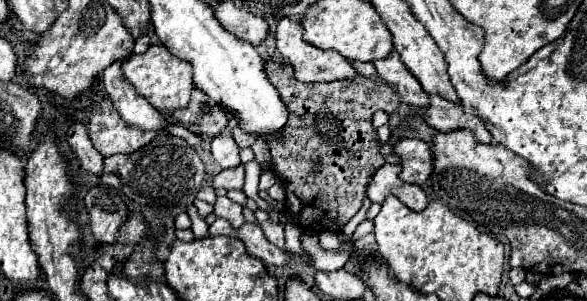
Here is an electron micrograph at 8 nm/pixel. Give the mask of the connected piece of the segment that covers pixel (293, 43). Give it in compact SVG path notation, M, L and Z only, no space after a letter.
M282 18L278 22L276 48L280 50L284 60L294 68L294 78L300 82L334 82L334 80L350 80L356 76L352 64L344 56L338 56L338 52L318 52L314 46L306 44L302 40L302 26L298 22L292 22L290 18Z

